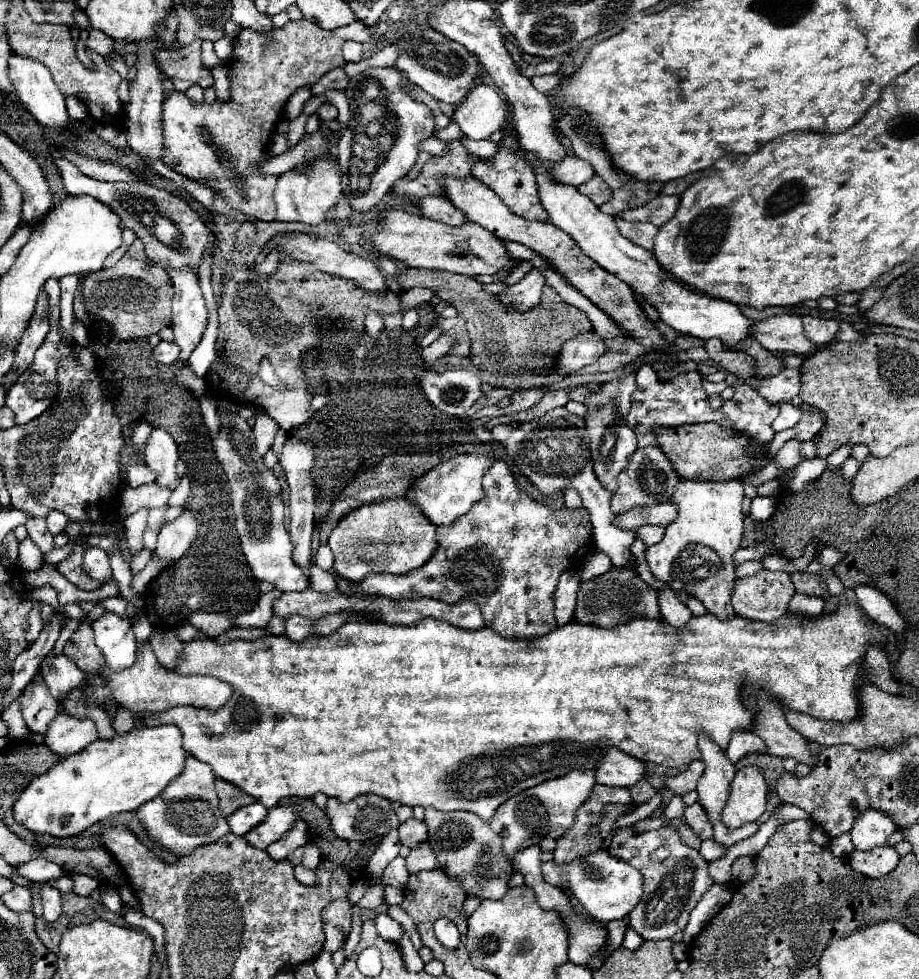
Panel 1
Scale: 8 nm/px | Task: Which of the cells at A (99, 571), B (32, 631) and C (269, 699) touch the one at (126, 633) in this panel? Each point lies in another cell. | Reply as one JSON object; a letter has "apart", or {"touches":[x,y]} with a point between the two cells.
{"A":"apart","B":"apart","C":"apart"}

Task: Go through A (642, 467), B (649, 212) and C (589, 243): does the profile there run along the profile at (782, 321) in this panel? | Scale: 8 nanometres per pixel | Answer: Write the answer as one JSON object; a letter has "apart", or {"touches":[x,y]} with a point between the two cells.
{"A":"apart","B":"apart","C":{"touches":[752,329]}}

